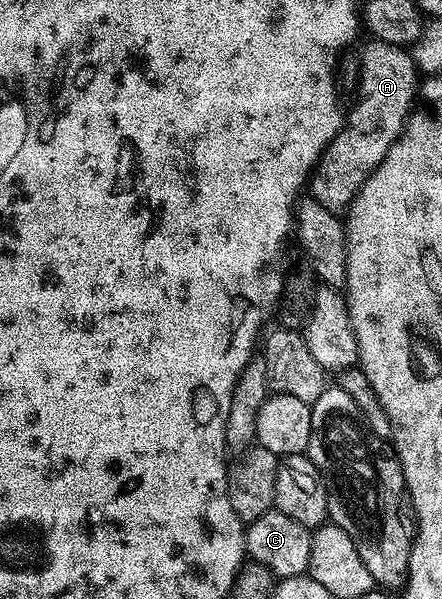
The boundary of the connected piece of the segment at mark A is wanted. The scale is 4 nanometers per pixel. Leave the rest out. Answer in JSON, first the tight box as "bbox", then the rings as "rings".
{"bbox":[308,39,420,215],"rings":[[[373,39],[367,42],[362,53],[362,86],[358,89],[358,102],[351,113],[349,110],[342,130],[322,153],[308,183],[309,196],[318,201],[320,207],[328,207],[328,211],[339,215],[350,208],[360,187],[372,171],[380,167],[392,143],[396,143],[411,116],[414,97],[416,101],[420,93],[420,70],[409,48]]]}

